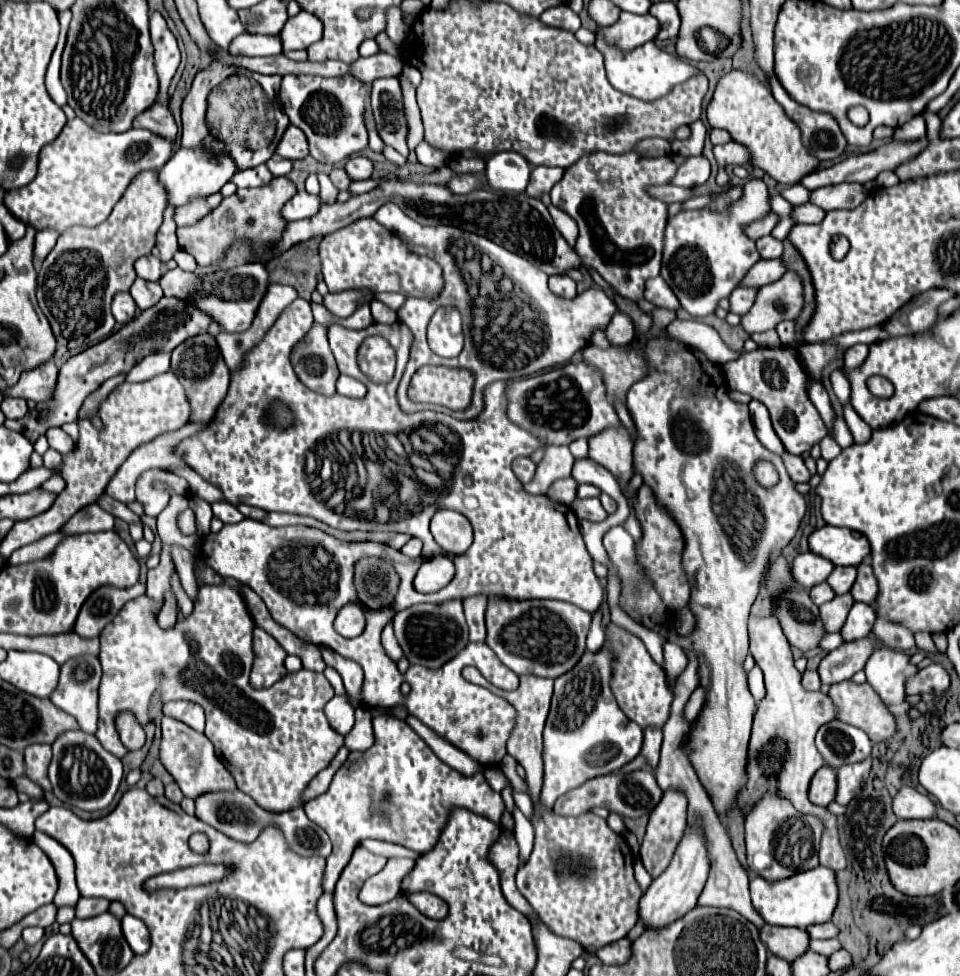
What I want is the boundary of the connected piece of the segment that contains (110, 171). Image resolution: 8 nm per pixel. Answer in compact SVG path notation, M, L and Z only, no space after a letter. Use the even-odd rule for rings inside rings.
M72 119L62 133L42 147L38 157L38 175L22 189L8 191L4 205L16 219L36 231L54 229L64 233L68 227L96 227L108 219L120 201L128 183L140 171L158 171L172 157L172 143L146 131L130 129L124 133L100 133L82 119Z

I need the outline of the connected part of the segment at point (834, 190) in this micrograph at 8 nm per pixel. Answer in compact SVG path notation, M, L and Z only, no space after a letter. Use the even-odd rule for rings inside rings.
M840 183L832 187L820 187L812 191L812 203L824 211L832 209L854 209L868 197L868 191L860 183Z

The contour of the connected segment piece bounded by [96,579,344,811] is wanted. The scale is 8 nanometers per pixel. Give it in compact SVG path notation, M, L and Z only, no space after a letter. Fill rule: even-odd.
M224 579L222 585L202 585L198 601L194 603L194 613L178 623L170 631L162 631L152 617L152 601L148 597L136 597L128 601L108 627L100 633L100 663L102 663L102 681L100 681L100 723L96 737L116 757L124 757L130 751L120 743L120 737L114 727L114 717L120 711L132 711L142 726L151 721L149 714L150 697L154 689L162 687L162 699L188 699L204 707L206 713L206 731L204 735L214 743L218 759L234 775L240 791L248 793L260 807L268 811L286 811L296 809L302 803L302 793L310 781L330 765L338 749L344 745L344 737L336 733L326 715L324 705L334 697L334 689L322 673L312 673L300 669L296 673L286 673L270 689L252 689L248 675L254 663L254 619L248 611L248 605L242 595L242 583L236 579Z

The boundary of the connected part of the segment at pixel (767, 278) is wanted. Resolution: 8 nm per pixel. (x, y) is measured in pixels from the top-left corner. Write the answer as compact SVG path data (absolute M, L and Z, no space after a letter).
M760 259L748 275L742 279L742 287L764 287L786 273L786 263L782 259Z

